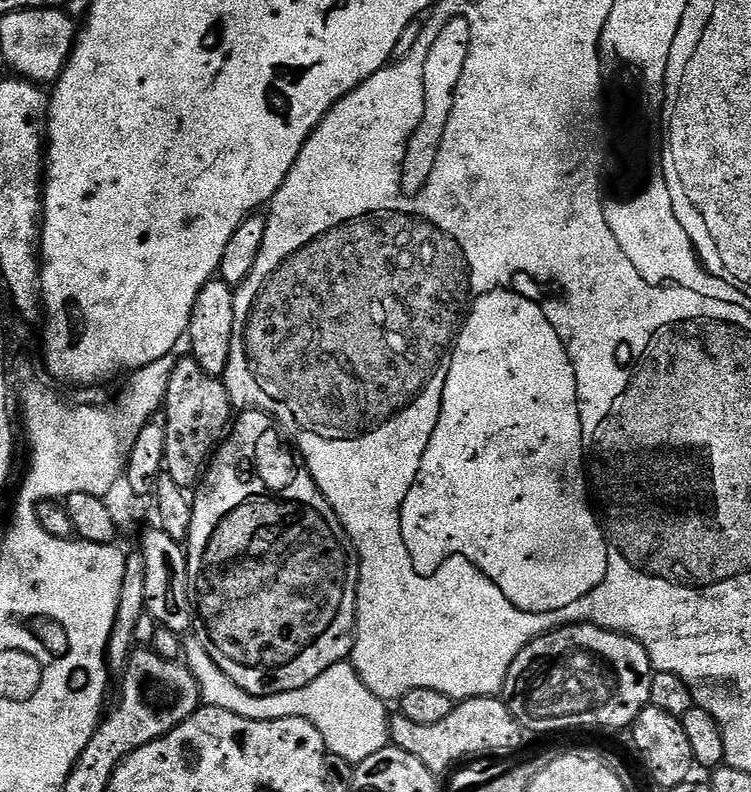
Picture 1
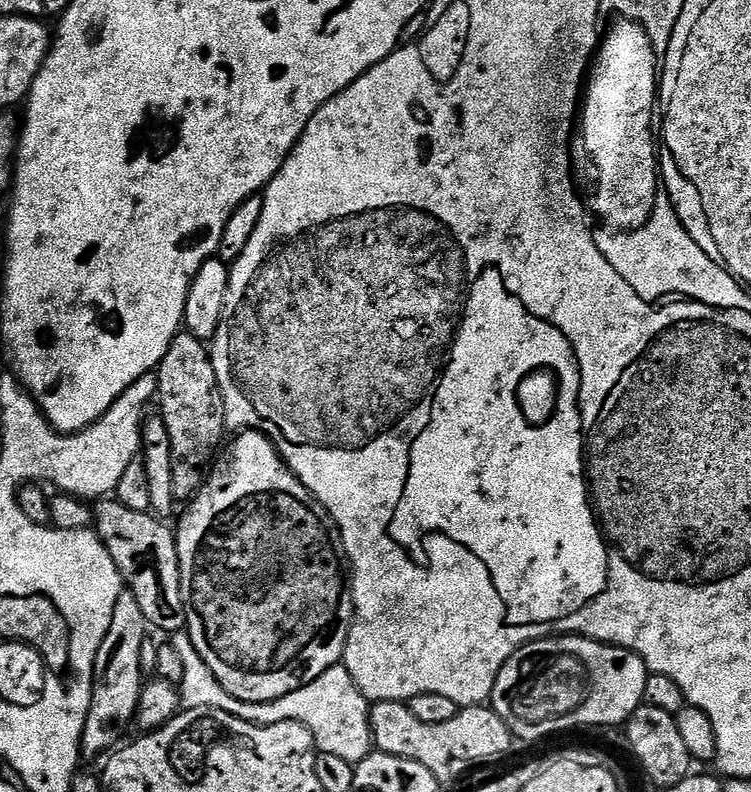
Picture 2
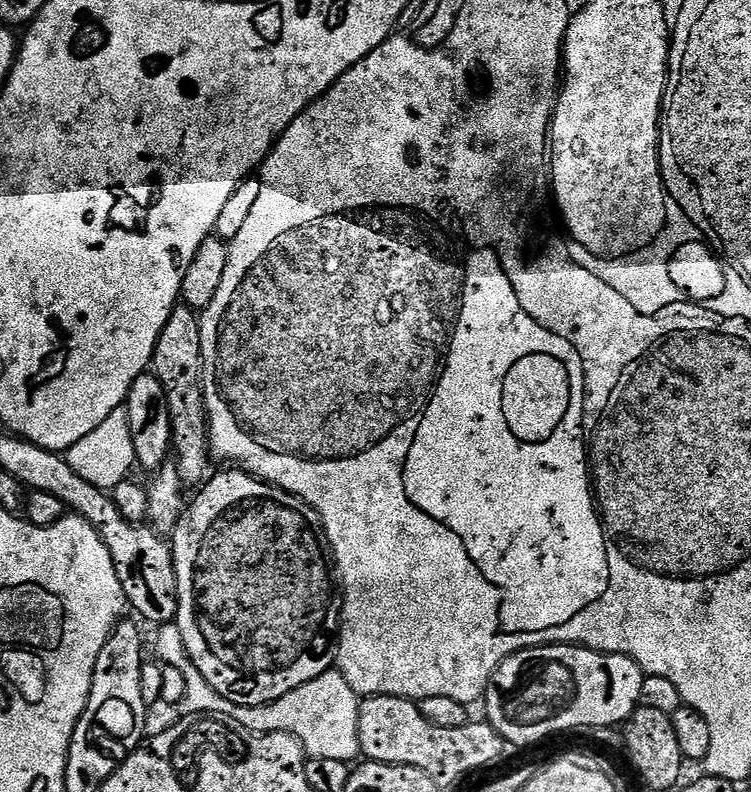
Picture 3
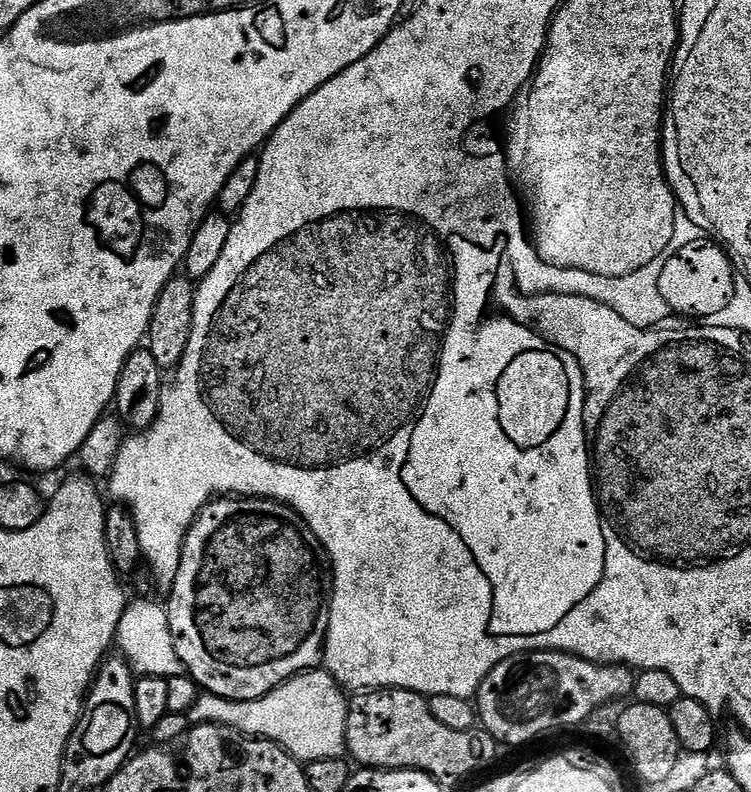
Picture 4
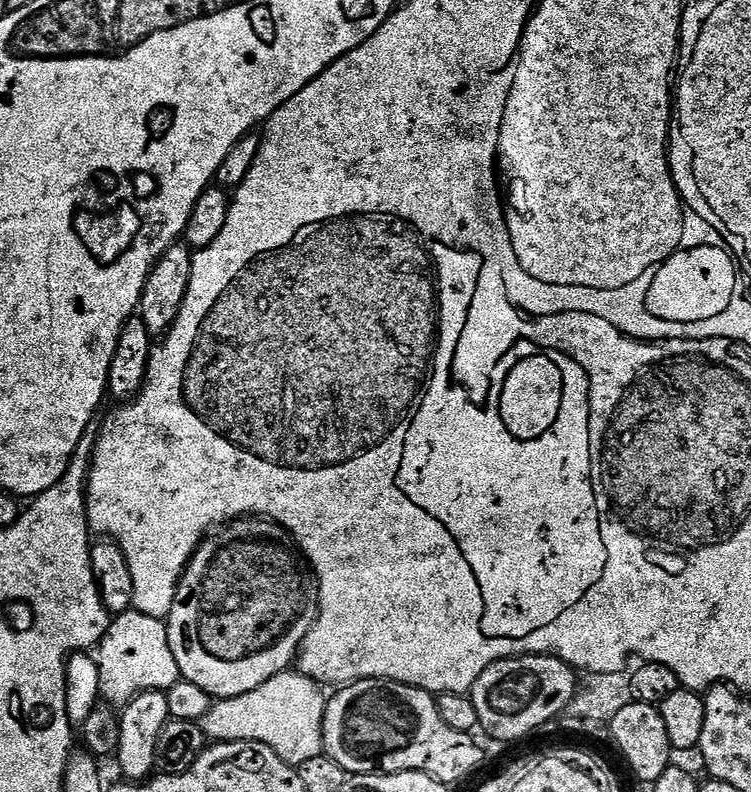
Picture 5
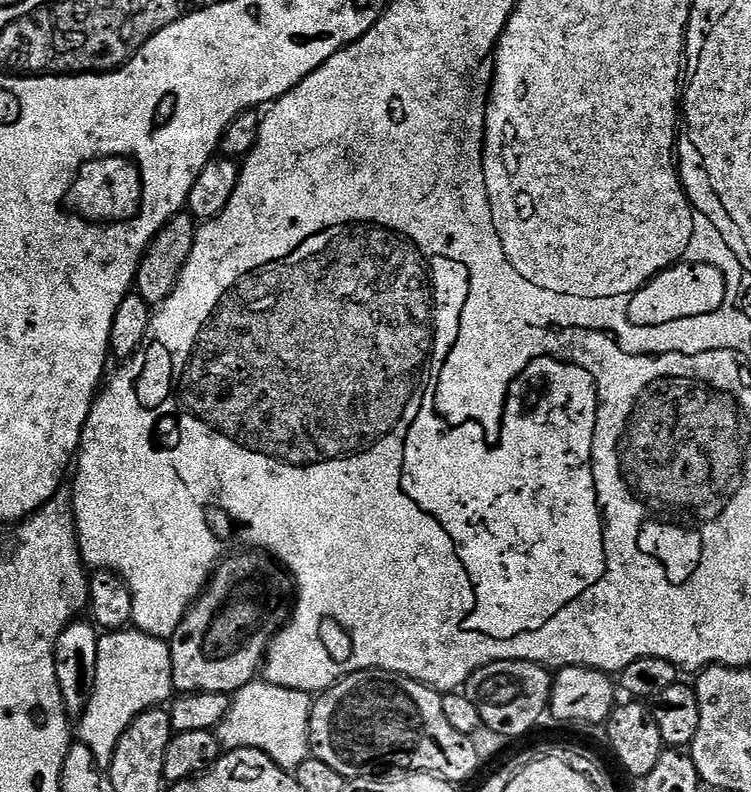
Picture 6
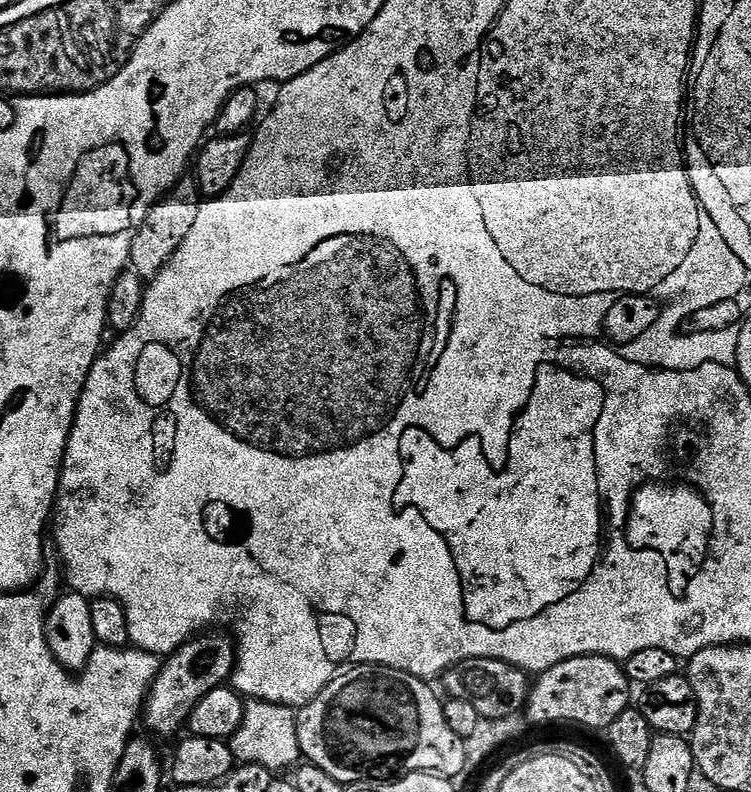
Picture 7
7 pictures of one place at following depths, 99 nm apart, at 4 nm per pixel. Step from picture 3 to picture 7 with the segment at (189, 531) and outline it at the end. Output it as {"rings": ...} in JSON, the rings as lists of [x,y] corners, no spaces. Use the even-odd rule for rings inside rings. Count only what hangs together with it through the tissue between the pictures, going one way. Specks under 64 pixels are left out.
{"rings":[[[201,634],[189,640],[161,663],[160,672],[148,691],[148,699],[142,709],[143,727],[145,724],[153,732],[153,737],[172,736],[179,728],[183,729],[194,706],[198,706],[198,702],[202,702],[202,698],[210,694],[210,690],[229,683],[232,670],[236,667],[233,637],[208,635],[212,634]]]}

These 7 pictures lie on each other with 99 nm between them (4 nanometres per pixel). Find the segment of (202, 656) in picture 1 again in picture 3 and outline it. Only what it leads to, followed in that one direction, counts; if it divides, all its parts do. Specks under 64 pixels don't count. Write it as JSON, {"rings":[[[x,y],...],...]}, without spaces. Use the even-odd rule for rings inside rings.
{"rings":[[[165,623],[156,636],[156,652],[167,667],[177,668],[186,678],[188,687],[187,703],[193,704],[193,709],[201,713],[226,714],[227,719],[242,722],[245,730],[259,734],[261,732],[288,732],[304,747],[305,753],[311,758],[335,758],[338,762],[355,761],[355,756],[361,755],[360,739],[358,738],[358,710],[361,697],[346,682],[346,678],[339,670],[324,672],[318,678],[298,686],[298,690],[290,690],[282,698],[272,704],[262,706],[238,706],[222,698],[198,674],[198,666],[186,654],[186,642],[182,642],[182,630],[178,630],[176,623]]]}

